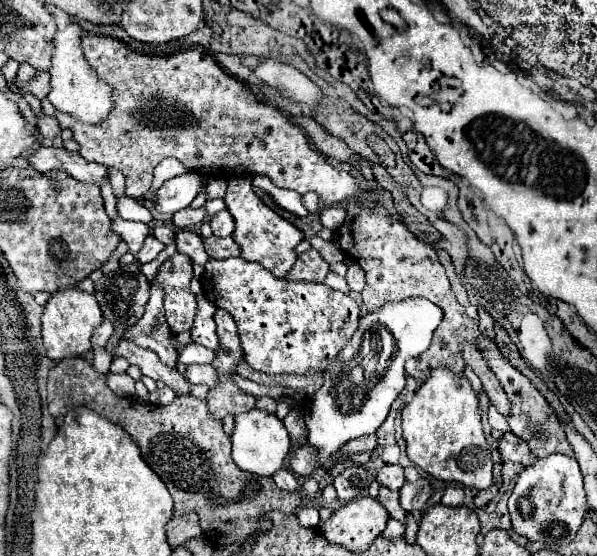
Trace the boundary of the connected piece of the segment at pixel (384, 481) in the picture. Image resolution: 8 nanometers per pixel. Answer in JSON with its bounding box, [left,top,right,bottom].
[376,465,404,491]

